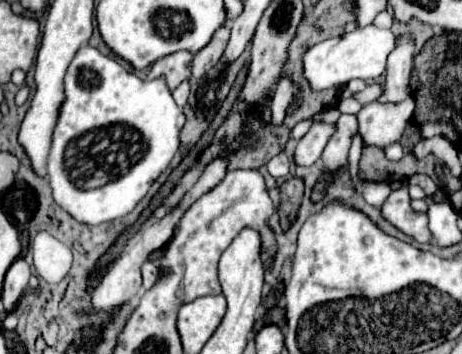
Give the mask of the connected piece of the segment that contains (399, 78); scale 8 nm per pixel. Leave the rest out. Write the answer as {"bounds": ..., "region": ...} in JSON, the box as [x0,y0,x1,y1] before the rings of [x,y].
{"bounds":[379,35,415,101],"region":[[[411,35],[397,37],[397,45],[387,57],[387,79],[385,95],[379,101],[403,101],[409,97],[409,77],[413,69],[415,43]]]}

